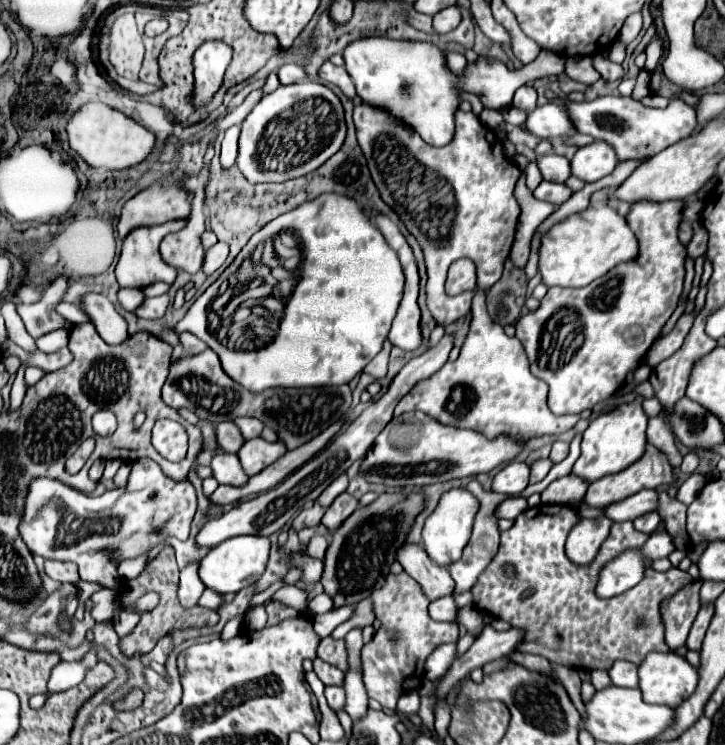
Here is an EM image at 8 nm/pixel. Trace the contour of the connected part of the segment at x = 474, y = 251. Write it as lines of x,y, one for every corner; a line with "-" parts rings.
364,103
354,109
354,125
356,125
356,135
358,135
358,145
368,161
370,173
372,173
372,163
378,163
378,161
390,163
390,149
386,151
386,155
384,155
384,151
382,153
376,151
378,145
380,145
380,149
386,147
384,141
380,141
380,139
388,139
388,137
396,139
398,145
402,145
420,165
436,171
436,173
372,173
372,179
380,191
380,197
392,209
396,209
400,213
402,221
410,229
410,233
422,245
422,251
426,257
426,267
428,267
428,285
426,285
428,309
440,325
450,325
470,311
470,301
472,301
472,291
464,291
454,297
446,295
446,291
444,291
446,273
454,261
458,261
462,257
474,261
476,279
478,279
480,289
490,289
502,275
502,267
510,255
516,225
518,225
518,215
520,215
520,207
514,199
514,185
516,185
520,173
504,173
504,169
510,167
512,161
502,155
502,147
500,147
500,141
494,135
494,131
484,127
474,113
458,111
456,113
456,137
446,147
438,147
438,149
426,145
418,133
412,133
412,129
408,129
406,125
400,125
400,121
396,121
394,117
388,117
388,123
384,123
384,125
380,121
374,123
372,117
388,117
388,113
384,113
384,109
372,109
370,105
364,105

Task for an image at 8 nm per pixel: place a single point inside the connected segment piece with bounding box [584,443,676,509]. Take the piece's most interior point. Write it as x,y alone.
652,469

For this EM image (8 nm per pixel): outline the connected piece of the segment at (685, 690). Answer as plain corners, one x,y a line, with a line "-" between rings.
650,653
638,667
644,703
678,707
690,697
698,683
698,669
684,657
670,653

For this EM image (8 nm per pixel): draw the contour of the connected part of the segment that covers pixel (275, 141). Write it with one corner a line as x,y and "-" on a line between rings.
298,81
292,85
280,85
274,93
264,95
260,103
242,121
236,165
240,173
244,173
244,177
248,177
250,181
284,183
318,169
340,149
344,137
346,137
346,123
344,123
342,103
326,85
316,81

